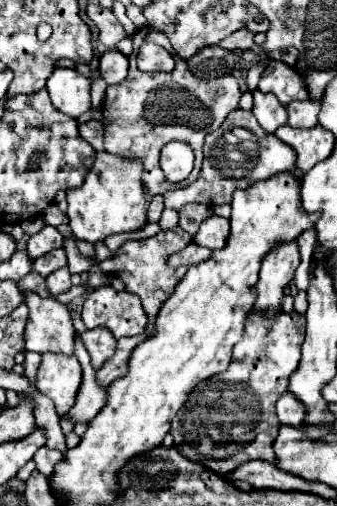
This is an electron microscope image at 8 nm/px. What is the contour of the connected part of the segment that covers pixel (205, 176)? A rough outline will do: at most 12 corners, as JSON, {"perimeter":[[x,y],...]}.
{"perimeter":[[233,111],[207,135],[199,179],[167,209],[231,203],[237,189],[295,169],[295,151]]}

